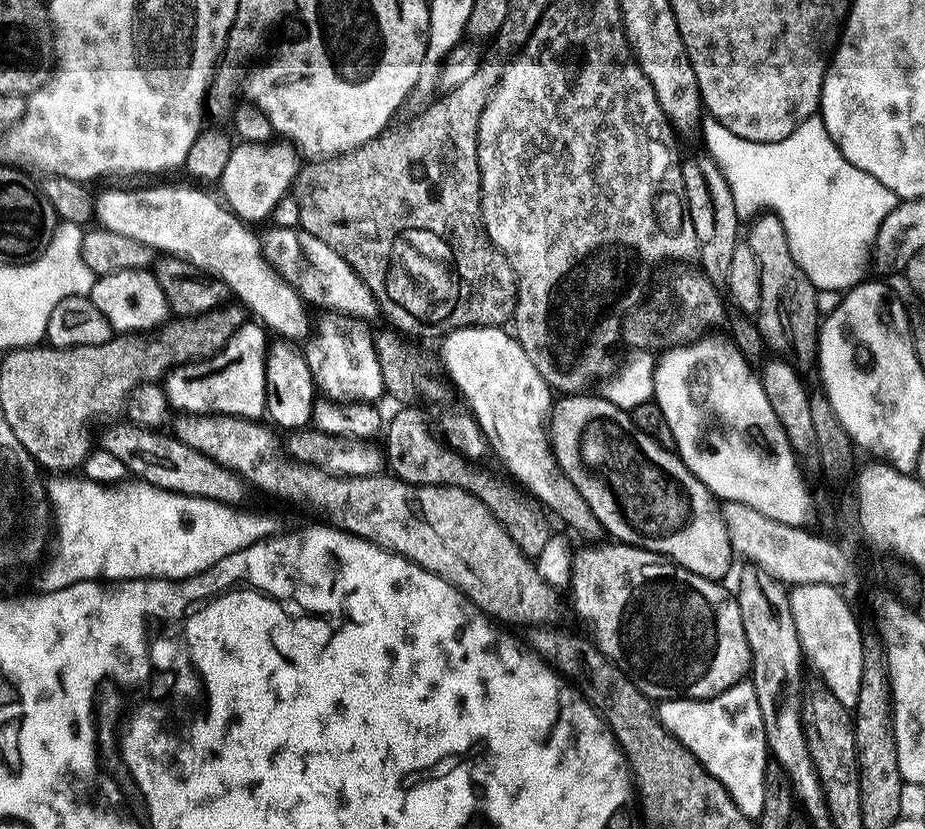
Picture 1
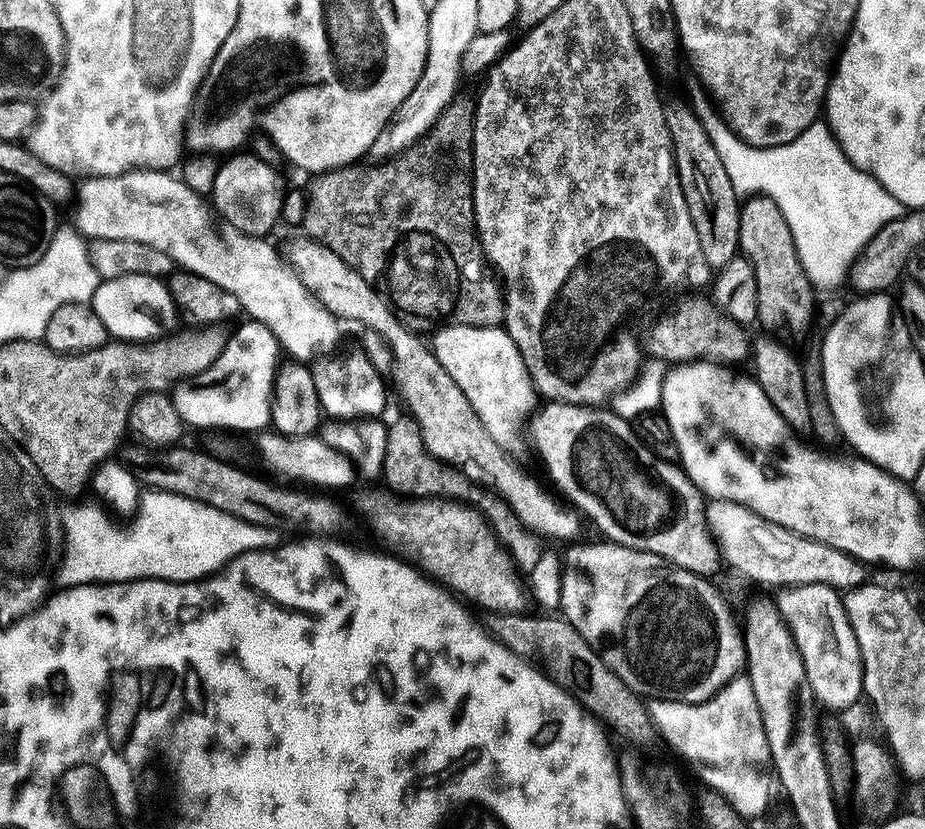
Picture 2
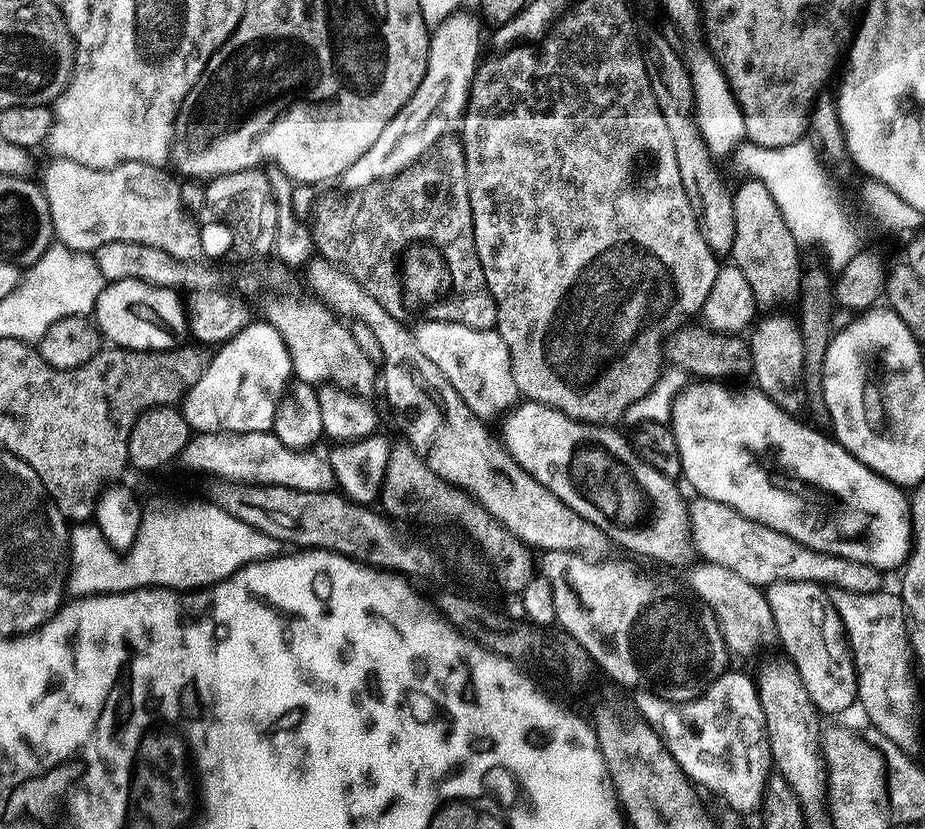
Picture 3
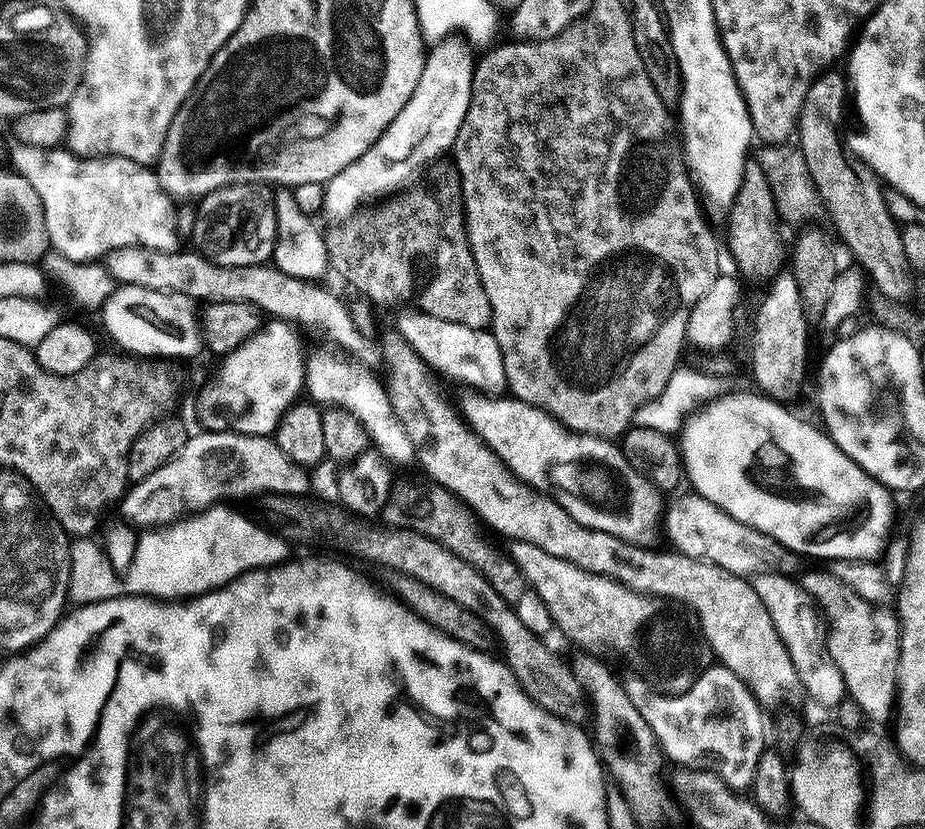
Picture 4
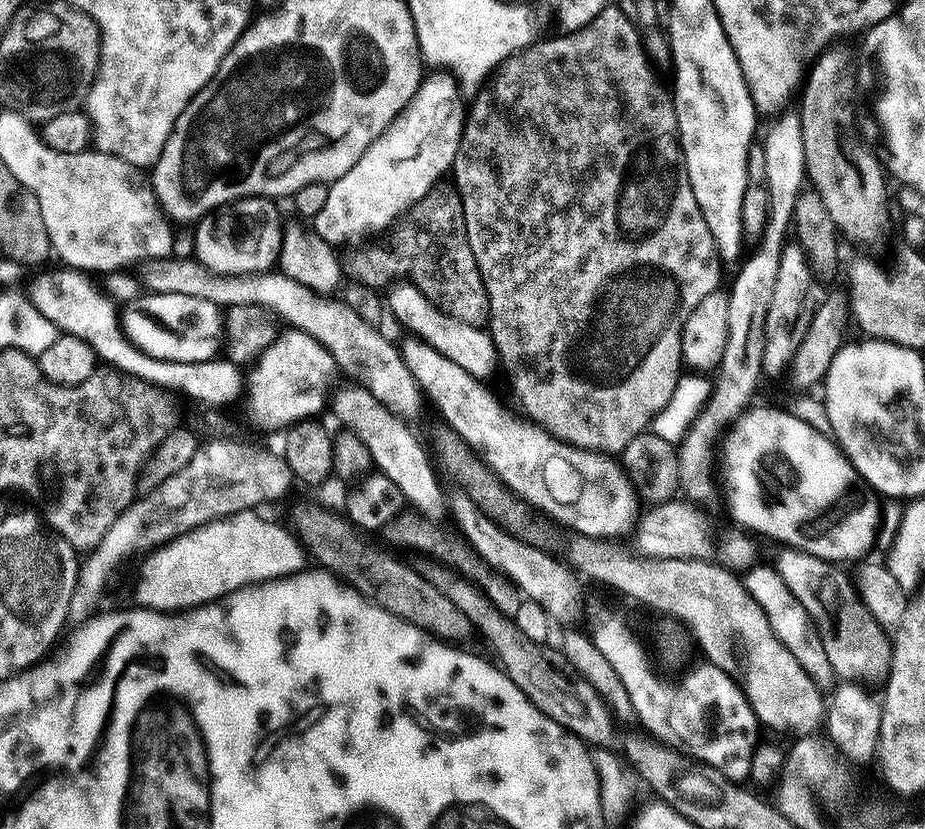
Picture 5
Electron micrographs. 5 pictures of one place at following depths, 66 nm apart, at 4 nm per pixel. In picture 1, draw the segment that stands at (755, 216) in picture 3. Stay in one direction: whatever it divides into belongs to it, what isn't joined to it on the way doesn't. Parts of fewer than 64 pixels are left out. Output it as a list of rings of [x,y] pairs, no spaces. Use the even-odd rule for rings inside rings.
[[[762,214],[751,221],[752,229],[746,236],[746,242],[758,258],[760,277],[762,278],[762,302],[758,313],[758,327],[764,339],[767,351],[773,357],[791,366],[797,373],[805,374],[817,367],[818,345],[822,311],[816,305],[818,289],[806,278],[802,266],[794,262],[790,254],[790,242],[784,233],[784,227],[775,214]]]

